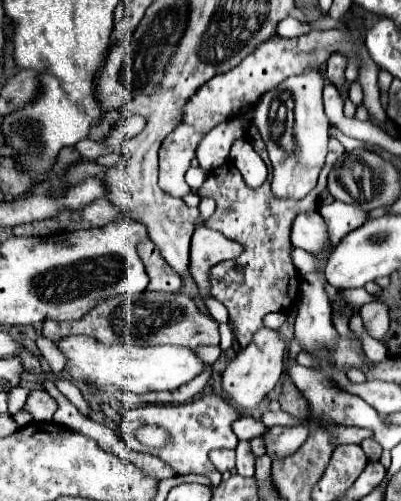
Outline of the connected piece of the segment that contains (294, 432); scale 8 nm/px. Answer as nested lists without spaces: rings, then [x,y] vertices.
[[[296,425],[296,427],[270,427],[264,435],[266,455],[272,459],[280,459],[298,451],[298,447],[308,439],[310,425]]]

